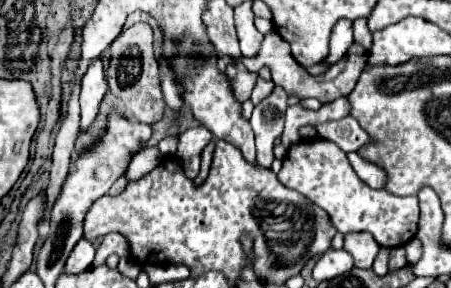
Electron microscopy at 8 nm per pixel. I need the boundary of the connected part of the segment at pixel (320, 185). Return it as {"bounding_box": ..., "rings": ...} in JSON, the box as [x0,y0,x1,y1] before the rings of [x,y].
{"bounding_box":[277,138,417,248],"rings":[[[303,138],[301,142],[293,144],[287,150],[287,156],[283,158],[283,168],[277,174],[277,178],[281,184],[287,184],[287,188],[301,192],[313,204],[323,208],[341,234],[369,232],[383,248],[403,246],[417,234],[417,196],[395,196],[387,190],[369,188],[365,182],[359,180],[359,176],[351,168],[347,154],[331,140]]]}

